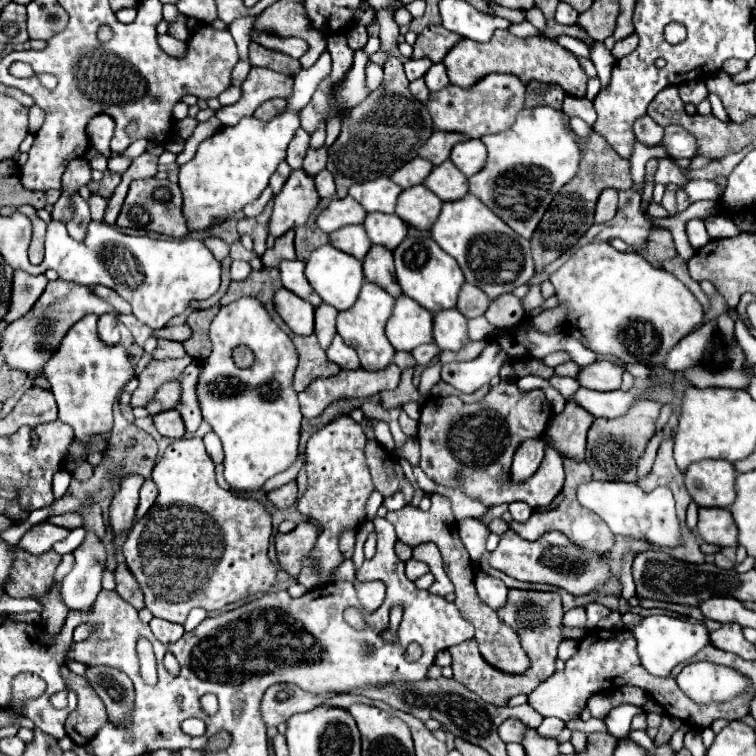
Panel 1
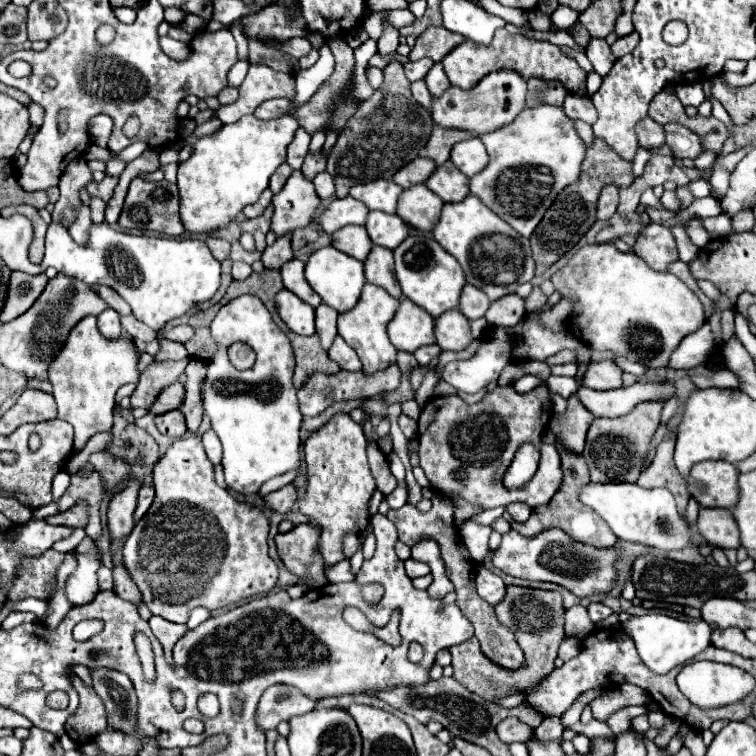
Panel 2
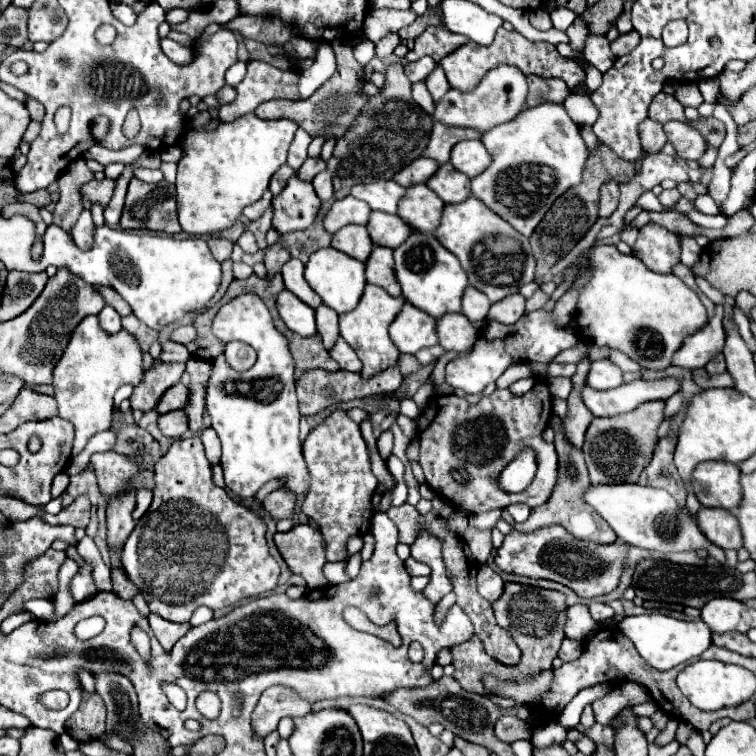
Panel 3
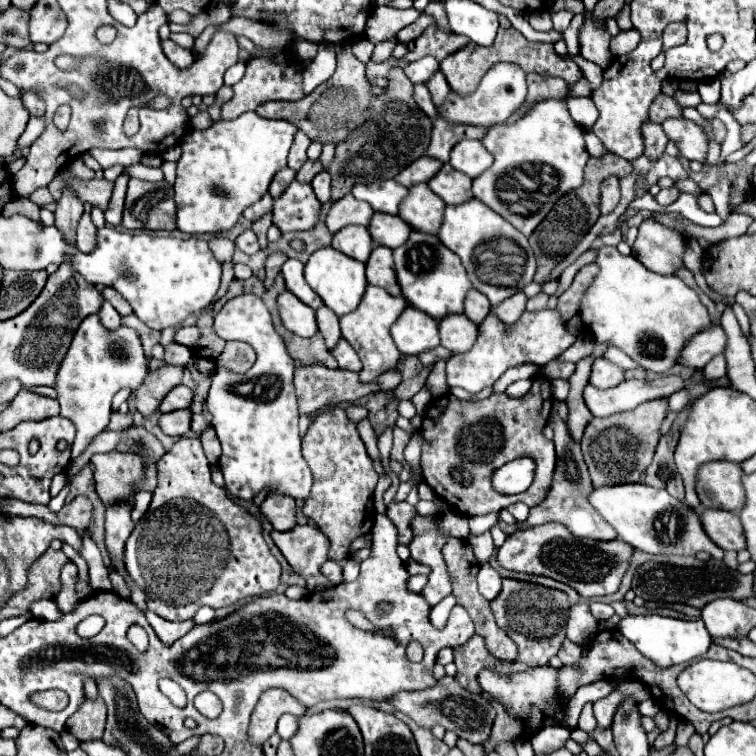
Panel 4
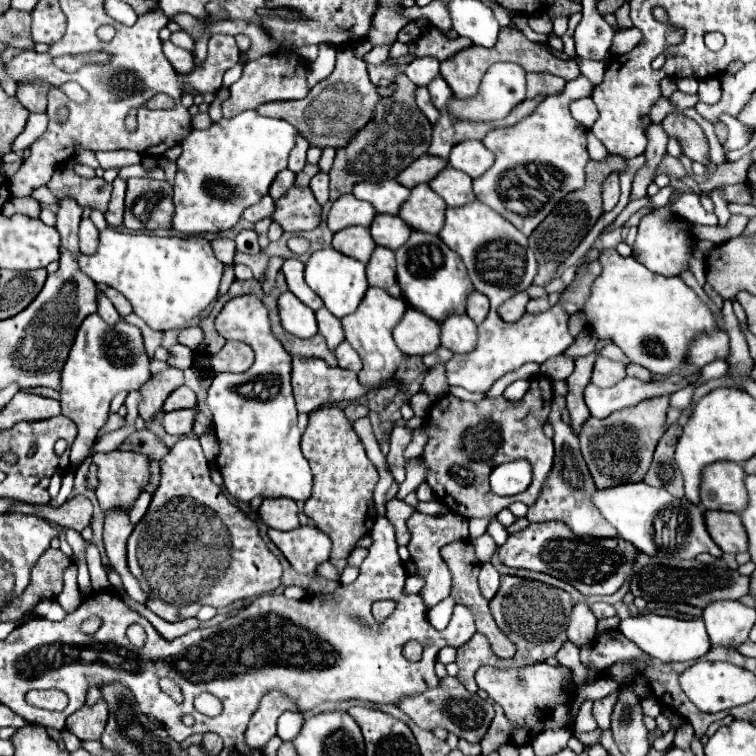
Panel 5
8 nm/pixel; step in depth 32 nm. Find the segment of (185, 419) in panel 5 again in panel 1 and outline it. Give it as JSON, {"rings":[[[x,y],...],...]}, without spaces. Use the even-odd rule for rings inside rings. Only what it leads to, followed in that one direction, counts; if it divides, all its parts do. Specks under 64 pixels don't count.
{"rings":[[[168,410],[168,412],[156,414],[154,416],[154,424],[156,424],[158,432],[162,436],[168,436],[168,438],[182,438],[186,434],[184,420],[182,420],[180,412],[176,412],[176,410]]]}

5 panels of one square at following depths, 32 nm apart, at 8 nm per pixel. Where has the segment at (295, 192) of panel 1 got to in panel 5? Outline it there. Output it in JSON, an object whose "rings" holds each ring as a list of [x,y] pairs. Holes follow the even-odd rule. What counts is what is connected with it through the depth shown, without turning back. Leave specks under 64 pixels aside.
{"rings":[[[294,186],[276,202],[274,220],[280,222],[286,232],[312,230],[320,224],[320,204],[312,196],[310,188]]]}

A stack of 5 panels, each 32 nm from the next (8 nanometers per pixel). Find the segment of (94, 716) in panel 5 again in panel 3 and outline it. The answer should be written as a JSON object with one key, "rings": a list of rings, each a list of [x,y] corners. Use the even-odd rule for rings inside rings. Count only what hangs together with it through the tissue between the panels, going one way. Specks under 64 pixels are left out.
{"rings":[[[82,692],[80,708],[66,720],[66,732],[78,742],[96,740],[104,734],[106,708],[98,694]]]}

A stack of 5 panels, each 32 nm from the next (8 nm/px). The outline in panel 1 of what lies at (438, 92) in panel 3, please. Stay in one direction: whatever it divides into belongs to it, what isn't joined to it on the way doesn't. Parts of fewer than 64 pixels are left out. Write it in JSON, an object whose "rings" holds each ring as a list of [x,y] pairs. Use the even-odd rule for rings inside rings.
{"rings":[[[442,62],[432,64],[432,68],[426,72],[424,80],[426,80],[426,86],[428,86],[430,92],[440,92],[450,84],[450,80],[446,76],[446,68],[444,68]]]}

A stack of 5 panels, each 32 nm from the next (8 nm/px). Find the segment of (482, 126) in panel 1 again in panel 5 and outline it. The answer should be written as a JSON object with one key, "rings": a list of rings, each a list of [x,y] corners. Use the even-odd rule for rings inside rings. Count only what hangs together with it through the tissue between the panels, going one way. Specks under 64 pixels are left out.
{"rings":[[[510,62],[492,64],[488,68],[488,72],[484,74],[484,78],[482,78],[478,94],[474,98],[468,98],[468,100],[452,98],[450,104],[448,104],[448,112],[454,118],[460,118],[460,120],[476,120],[476,122],[500,120],[510,112],[510,108],[514,108],[518,102],[522,102],[526,98],[526,80],[524,80],[524,76],[526,76],[526,70],[520,64],[510,64]]]}

